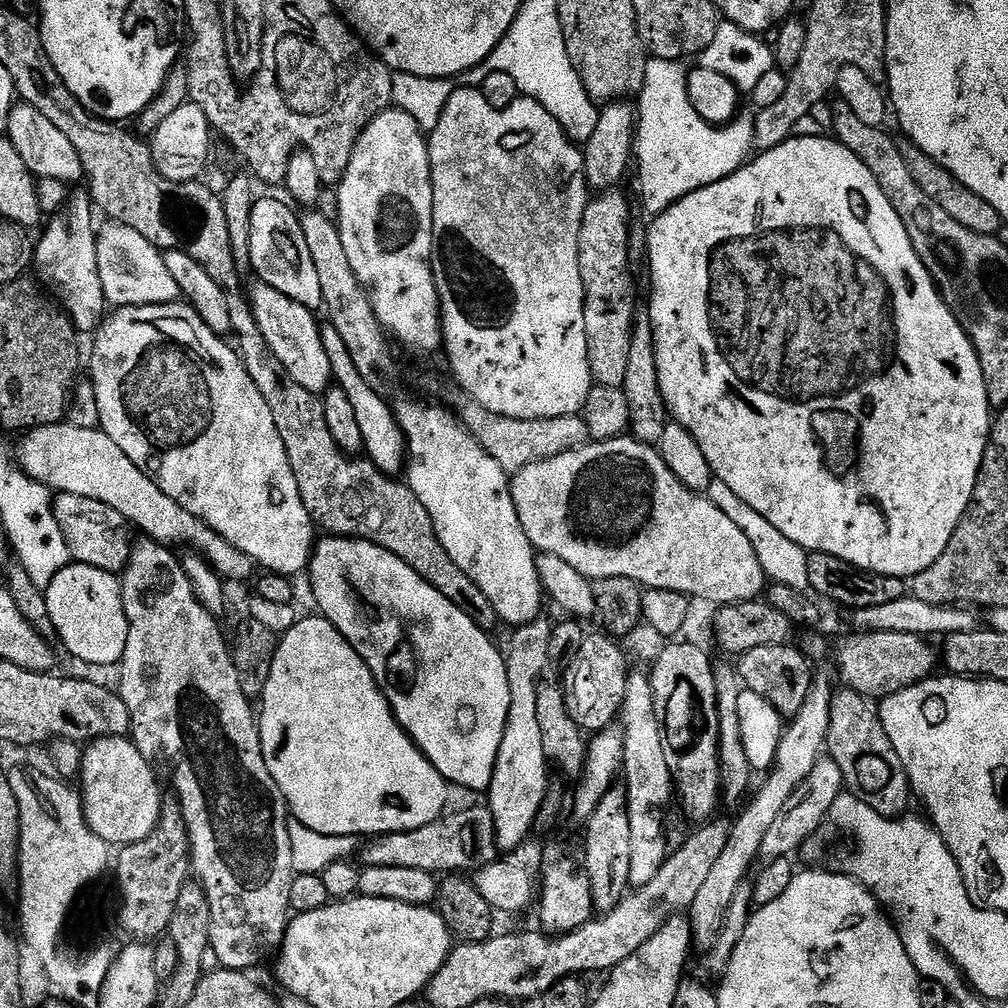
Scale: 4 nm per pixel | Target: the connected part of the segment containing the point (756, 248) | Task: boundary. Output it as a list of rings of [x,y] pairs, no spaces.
[[[793,135],[792,139],[769,148],[760,154],[756,161],[745,163],[738,171],[732,172],[726,178],[718,182],[708,184],[696,192],[672,205],[665,212],[659,213],[652,224],[652,229],[646,232],[646,261],[652,267],[652,314],[650,321],[653,330],[653,342],[656,348],[657,374],[660,383],[661,394],[671,419],[697,440],[702,448],[712,475],[717,481],[724,483],[723,487],[733,492],[742,502],[746,502],[749,508],[753,508],[760,516],[763,523],[774,526],[790,542],[794,542],[805,553],[821,552],[837,556],[839,560],[845,560],[853,568],[869,573],[873,576],[890,576],[899,578],[913,578],[922,574],[926,569],[934,566],[936,560],[942,557],[958,522],[966,514],[968,504],[972,501],[972,495],[976,489],[980,467],[984,461],[984,455],[988,449],[988,442],[992,435],[992,422],[994,409],[988,397],[986,374],[982,372],[982,362],[978,358],[976,348],[972,340],[964,330],[964,325],[958,319],[957,313],[952,312],[949,301],[942,295],[933,273],[927,263],[916,252],[914,242],[910,242],[910,234],[906,234],[906,226],[902,226],[902,218],[898,218],[898,210],[886,198],[882,186],[878,186],[878,178],[874,178],[872,170],[864,165],[858,154],[851,152],[845,144],[841,144],[835,138],[827,140],[824,136],[800,136]]]

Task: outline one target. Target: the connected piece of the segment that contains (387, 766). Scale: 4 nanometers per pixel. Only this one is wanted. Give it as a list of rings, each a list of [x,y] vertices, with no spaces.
[[[323,615],[308,616],[297,619],[296,625],[279,637],[276,646],[274,666],[270,670],[270,682],[266,682],[266,690],[262,697],[262,703],[258,708],[258,723],[260,726],[260,741],[262,742],[262,754],[266,762],[266,770],[270,770],[270,778],[278,786],[278,790],[284,796],[284,802],[294,820],[318,834],[328,836],[357,836],[359,838],[375,838],[386,836],[389,832],[409,832],[418,830],[430,822],[440,819],[445,815],[448,804],[448,791],[450,785],[442,774],[431,764],[422,749],[415,744],[412,737],[404,731],[392,710],[392,704],[388,700],[388,693],[374,678],[370,666],[366,666],[364,659],[354,650],[352,643],[338,631],[335,626]]]

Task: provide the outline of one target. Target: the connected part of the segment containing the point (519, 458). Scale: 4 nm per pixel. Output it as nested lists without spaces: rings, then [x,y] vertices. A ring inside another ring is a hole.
[[[468,402],[464,409],[459,409],[458,416],[473,438],[509,474],[521,472],[540,460],[550,460],[563,452],[570,452],[590,440],[588,427],[580,414],[553,420],[515,420],[494,414],[475,402]]]

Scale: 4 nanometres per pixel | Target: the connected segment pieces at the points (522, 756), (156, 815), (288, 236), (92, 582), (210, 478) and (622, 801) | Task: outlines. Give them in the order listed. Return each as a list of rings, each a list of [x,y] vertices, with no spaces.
[[[547,618],[532,620],[528,624],[519,625],[513,631],[516,633],[513,634],[508,648],[506,647],[504,661],[506,674],[510,678],[510,714],[502,738],[502,746],[498,750],[492,785],[486,793],[486,799],[488,799],[486,804],[492,809],[492,817],[496,823],[496,846],[501,853],[514,851],[527,838],[532,823],[534,825],[537,823],[544,795],[548,793],[550,787],[550,779],[548,780],[550,761],[545,756],[542,746],[542,726],[538,726],[538,690],[542,677],[547,673],[544,671],[547,670],[548,664],[550,665],[553,631],[553,621],[550,622]]]
[[[104,736],[100,740],[93,740],[83,749],[83,754],[78,784],[82,789],[84,819],[92,832],[98,834],[98,838],[102,838],[110,846],[127,846],[142,842],[142,838],[149,836],[158,826],[162,809],[160,784],[156,781],[155,770],[148,765],[151,764],[149,757],[143,756],[136,743],[128,736]]]
[[[260,198],[253,206],[250,218],[250,258],[252,271],[263,283],[269,284],[274,290],[286,294],[286,298],[297,300],[299,304],[313,310],[324,308],[322,298],[322,282],[318,278],[318,269],[314,266],[314,258],[310,254],[310,246],[306,244],[306,234],[300,225],[300,216],[288,204],[280,200],[265,200]]]
[[[69,563],[53,580],[47,581],[46,599],[55,635],[60,635],[70,655],[77,656],[84,664],[119,665],[128,645],[128,619],[124,609],[124,589],[117,573],[100,570],[98,566],[89,564]]]
[[[187,302],[117,307],[112,313],[114,313],[113,316],[109,315],[103,321],[94,336],[96,353],[92,356],[90,383],[96,390],[96,405],[100,415],[99,427],[118,445],[118,450],[122,450],[126,458],[130,458],[130,462],[137,464],[142,471],[155,480],[157,486],[170,499],[181,504],[186,511],[197,516],[199,520],[203,520],[234,547],[251,557],[259,567],[261,564],[262,567],[269,568],[280,576],[296,576],[299,572],[307,573],[312,562],[314,545],[318,540],[318,535],[316,536],[318,528],[304,505],[298,478],[286,454],[286,446],[274,422],[274,414],[270,414],[270,406],[266,398],[262,398],[258,386],[254,384],[252,376],[244,368],[243,359],[238,355],[237,349],[223,344],[220,341],[223,339],[204,325],[204,319]]]
[[[613,786],[586,822],[588,837],[582,843],[584,861],[590,874],[592,906],[597,913],[612,912],[623,902],[630,885],[630,814],[628,813],[628,790]]]

